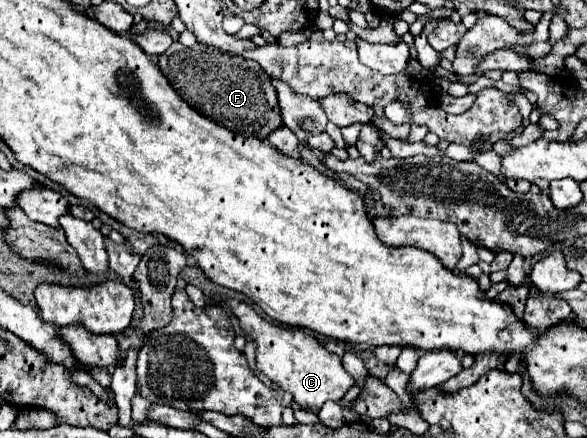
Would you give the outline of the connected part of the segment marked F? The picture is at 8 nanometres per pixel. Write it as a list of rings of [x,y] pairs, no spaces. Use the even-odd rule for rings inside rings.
[[[173,42],[161,56],[159,68],[177,90],[177,94],[191,104],[199,114],[213,120],[215,124],[243,136],[255,136],[265,140],[273,130],[283,126],[279,116],[279,102],[269,74],[253,60],[239,58],[219,48],[199,44],[199,48],[185,48]],[[199,70],[199,76],[187,76]]]

